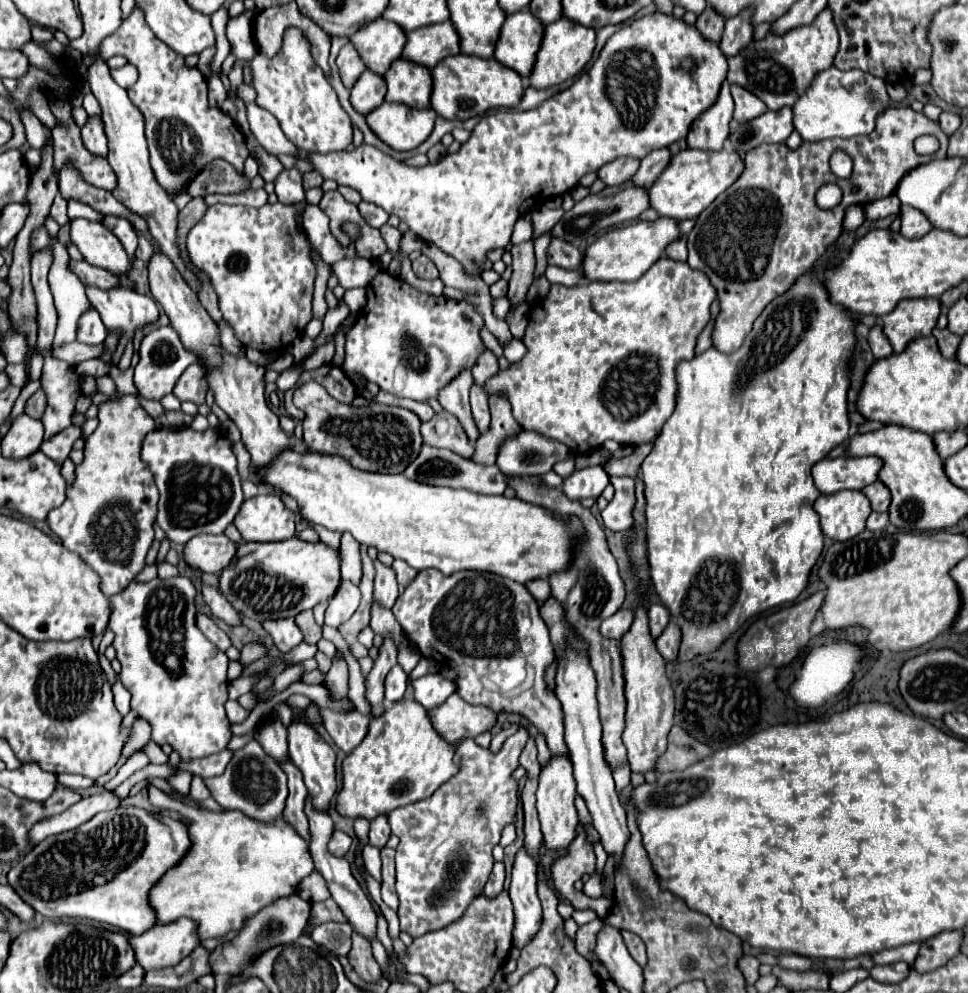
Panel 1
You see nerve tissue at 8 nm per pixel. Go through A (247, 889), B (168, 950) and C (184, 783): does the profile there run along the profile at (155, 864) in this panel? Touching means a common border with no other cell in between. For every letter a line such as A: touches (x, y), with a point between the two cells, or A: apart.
A: touches (164, 873)
B: touches (142, 932)
C: apart

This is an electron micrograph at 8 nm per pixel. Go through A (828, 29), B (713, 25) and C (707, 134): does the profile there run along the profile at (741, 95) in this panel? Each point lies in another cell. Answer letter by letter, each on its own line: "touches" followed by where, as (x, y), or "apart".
A: touches (752, 93)
B: apart
C: touches (733, 101)

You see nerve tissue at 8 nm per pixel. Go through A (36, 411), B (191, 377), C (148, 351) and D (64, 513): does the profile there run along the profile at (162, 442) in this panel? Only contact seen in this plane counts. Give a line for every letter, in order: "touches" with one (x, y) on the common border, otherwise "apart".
A: apart
B: apart
C: apart
D: touches (150, 471)

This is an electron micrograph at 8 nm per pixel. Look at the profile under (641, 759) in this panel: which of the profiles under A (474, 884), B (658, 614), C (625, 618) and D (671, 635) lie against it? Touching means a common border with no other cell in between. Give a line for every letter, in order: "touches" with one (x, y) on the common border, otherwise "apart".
A: apart
B: touches (648, 624)
C: touches (631, 625)
D: touches (658, 651)

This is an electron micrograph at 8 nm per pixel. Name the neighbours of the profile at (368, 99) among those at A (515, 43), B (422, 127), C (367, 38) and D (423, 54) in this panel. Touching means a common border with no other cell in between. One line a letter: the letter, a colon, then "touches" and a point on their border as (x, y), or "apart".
A: apart
B: touches (374, 108)
C: touches (374, 72)
D: apart

